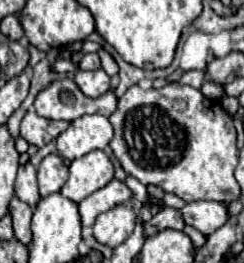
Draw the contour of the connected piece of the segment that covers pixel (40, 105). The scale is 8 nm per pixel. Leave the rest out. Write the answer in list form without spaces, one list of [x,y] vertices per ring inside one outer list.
[[[57,79],[43,89],[35,99],[35,111],[51,121],[73,121],[85,113],[101,113],[109,117],[117,109],[117,97],[113,91],[101,95],[101,99],[89,99],[81,95],[73,79]]]

